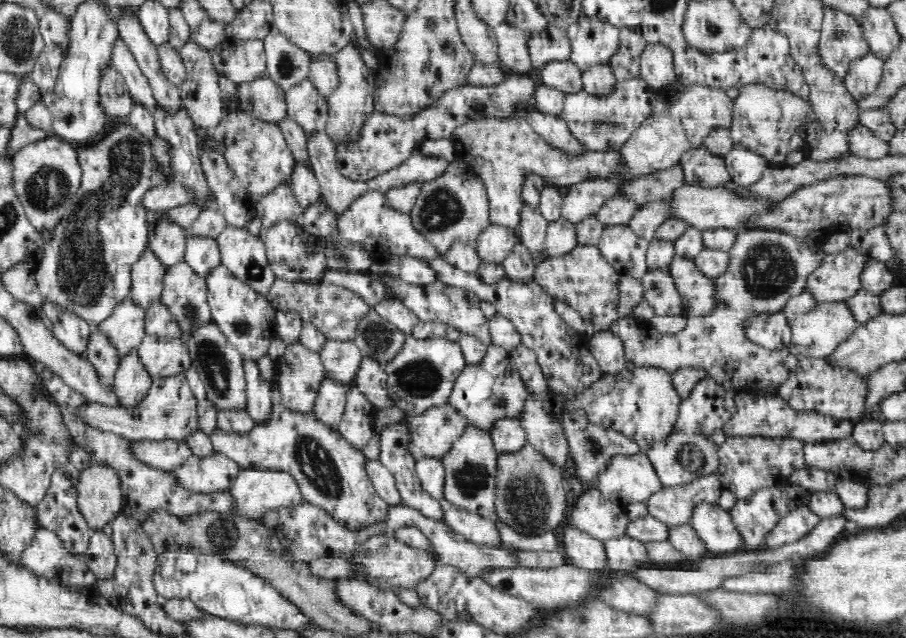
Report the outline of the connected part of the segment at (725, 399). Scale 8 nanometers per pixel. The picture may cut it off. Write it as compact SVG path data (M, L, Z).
M709 377L702 378L680 403L676 429L711 437L734 414L734 394Z

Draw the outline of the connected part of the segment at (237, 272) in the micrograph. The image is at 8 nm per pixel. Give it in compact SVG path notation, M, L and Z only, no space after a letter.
M227 226L218 236L217 244L221 255L221 265L241 282L250 285L257 293L265 295L276 280L276 276L266 257L266 248L260 237L250 235L246 230Z

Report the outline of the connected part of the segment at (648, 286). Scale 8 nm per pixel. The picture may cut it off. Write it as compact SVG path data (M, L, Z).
M669 270L648 271L641 282L644 300L656 317L685 316L683 299Z

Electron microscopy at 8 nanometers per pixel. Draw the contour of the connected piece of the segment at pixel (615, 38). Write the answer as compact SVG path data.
M582 15L571 40L571 61L582 71L601 64L606 66L612 60L612 57L619 50L620 28L610 23L600 21L600 19Z

